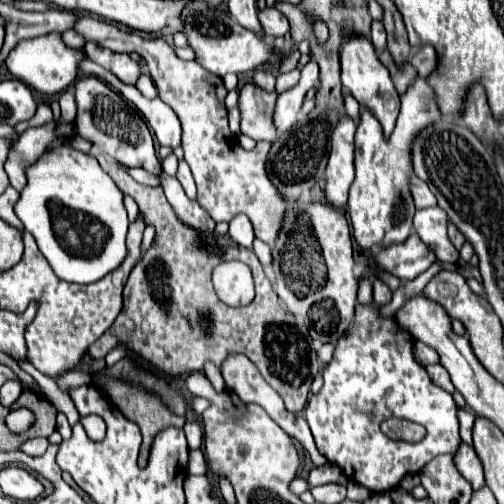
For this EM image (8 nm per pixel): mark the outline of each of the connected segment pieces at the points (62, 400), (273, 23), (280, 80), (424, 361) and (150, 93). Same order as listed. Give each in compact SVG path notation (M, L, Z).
M19 363L19 367L23 369L23 371L27 371L29 375L33 375L35 377L35 381L39 383L39 387L43 389L43 393L45 393L45 397L53 403L53 407L57 407L61 413L65 413L67 415L67 419L69 419L69 425L75 425L81 417L77 415L77 409L75 409L75 405L71 403L71 397L69 397L69 393L65 393L63 389L59 389L57 387L57 383L53 381L53 379L49 379L49 377L45 377L45 375L41 375L31 363Z
M267 7L267 9L259 11L259 19L261 19L261 27L269 39L283 37L289 31L289 23L287 23L285 15L275 11L275 7Z
M295 69L295 71L291 71L291 73L279 75L279 77L277 77L277 93L283 93L285 89L293 87L297 81L299 81L299 69Z
M415 341L415 359L417 359L423 367L439 363L439 355L437 355L431 347L425 347L421 341Z
M141 75L141 77L137 79L135 87L137 87L137 89L141 91L141 95L143 95L143 97L147 97L147 99L155 99L155 97L157 97L155 83L153 83L153 79L151 79L149 75Z

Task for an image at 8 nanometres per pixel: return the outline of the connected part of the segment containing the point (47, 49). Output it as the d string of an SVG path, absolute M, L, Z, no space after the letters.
M49 33L41 36L41 39L19 41L19 45L9 53L5 65L17 79L27 83L35 91L51 97L65 91L79 77L79 63L83 59L83 51L67 47L61 39L61 33Z

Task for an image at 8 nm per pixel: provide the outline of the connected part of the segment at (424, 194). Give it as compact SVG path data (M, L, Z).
M417 175L411 177L411 193L413 193L413 199L415 199L417 209L437 205L437 199L435 199L435 195L429 191L429 185L421 183L421 179L417 179Z

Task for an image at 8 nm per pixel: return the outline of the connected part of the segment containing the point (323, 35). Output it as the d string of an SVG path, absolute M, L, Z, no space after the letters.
M317 17L313 21L309 21L309 23L311 23L311 29L313 29L313 35L315 35L317 43L325 43L325 39L329 37L325 23L321 23L321 19L317 19Z

